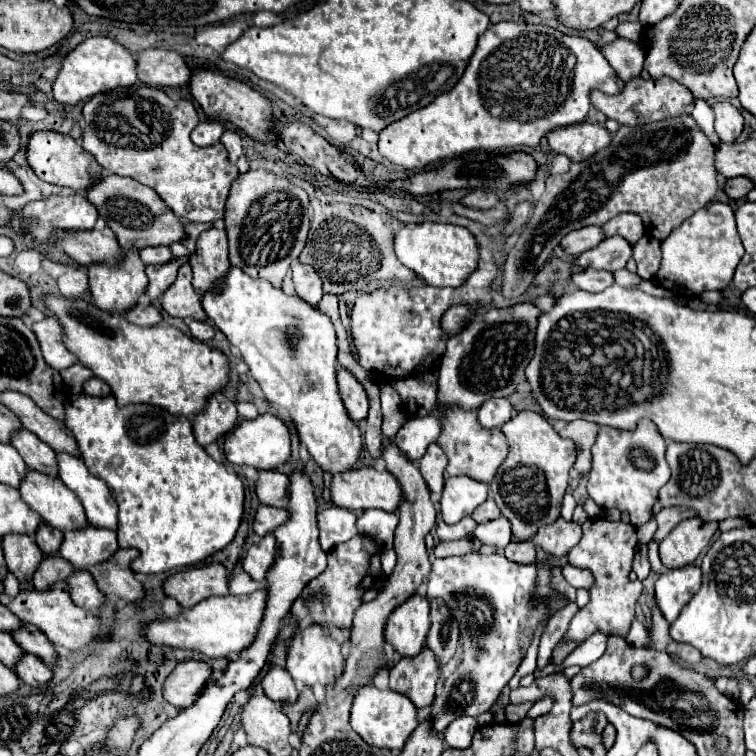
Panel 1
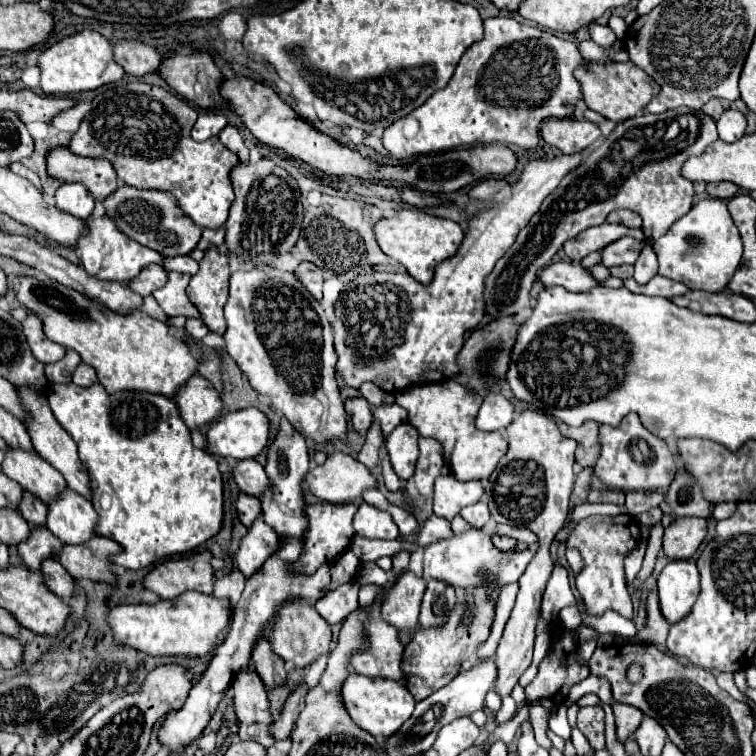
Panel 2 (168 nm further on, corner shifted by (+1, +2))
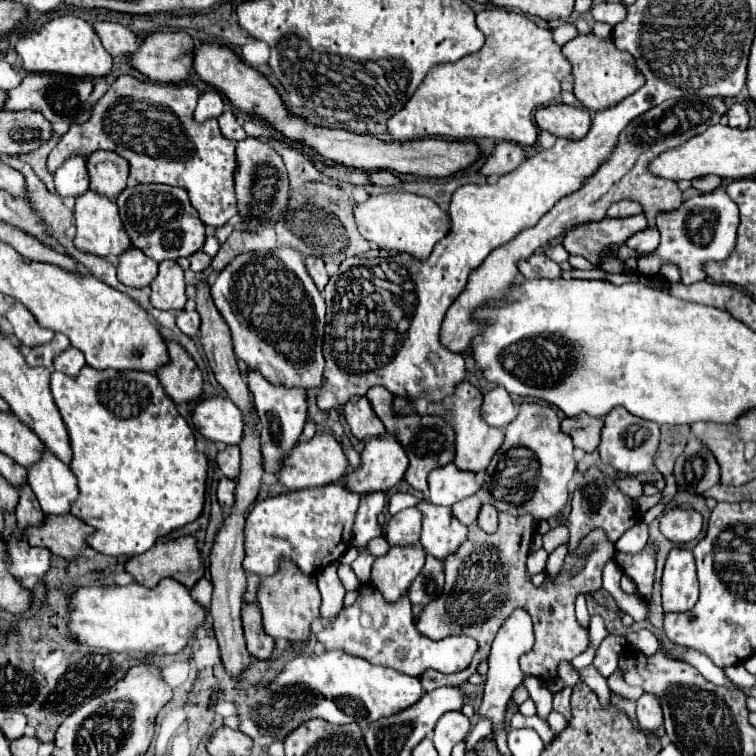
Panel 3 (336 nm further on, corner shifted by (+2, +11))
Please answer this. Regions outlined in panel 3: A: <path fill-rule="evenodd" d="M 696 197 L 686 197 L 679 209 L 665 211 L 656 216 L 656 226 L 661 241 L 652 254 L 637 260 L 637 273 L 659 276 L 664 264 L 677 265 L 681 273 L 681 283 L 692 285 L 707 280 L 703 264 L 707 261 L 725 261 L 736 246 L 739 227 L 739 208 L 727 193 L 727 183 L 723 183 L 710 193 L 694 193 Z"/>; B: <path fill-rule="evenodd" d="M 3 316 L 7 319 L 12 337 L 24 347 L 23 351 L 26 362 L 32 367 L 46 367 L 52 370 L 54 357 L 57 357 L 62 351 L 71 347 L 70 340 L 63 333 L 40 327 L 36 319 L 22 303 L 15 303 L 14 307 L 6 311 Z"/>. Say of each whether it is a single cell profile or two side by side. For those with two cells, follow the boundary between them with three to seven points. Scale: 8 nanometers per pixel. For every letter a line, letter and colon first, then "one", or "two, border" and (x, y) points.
A: one
B: two, border (55, 332), (47, 342), (24, 348)

